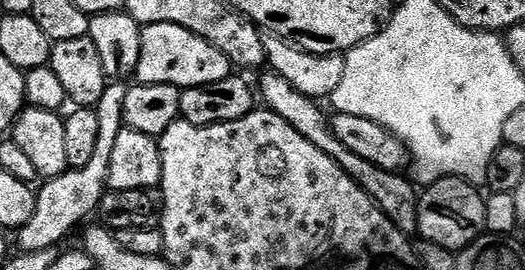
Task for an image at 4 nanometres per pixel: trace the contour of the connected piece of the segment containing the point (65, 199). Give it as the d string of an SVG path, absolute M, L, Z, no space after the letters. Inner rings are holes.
M122 81L107 82L104 97L100 97L96 108L100 117L100 137L96 140L96 150L92 161L88 165L65 171L60 177L45 180L36 191L36 209L32 217L23 227L17 228L19 252L39 251L49 247L58 247L70 235L70 230L81 221L82 215L93 216L97 212L102 194L108 189L108 161L112 161L112 148L116 146L116 133L120 133L124 126L124 97L128 90Z

